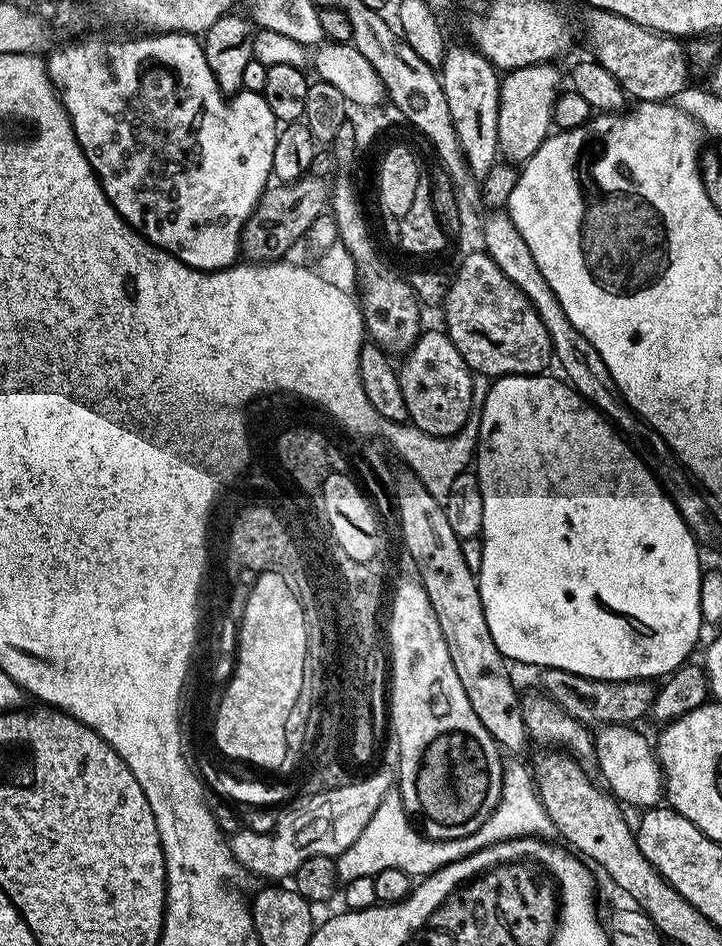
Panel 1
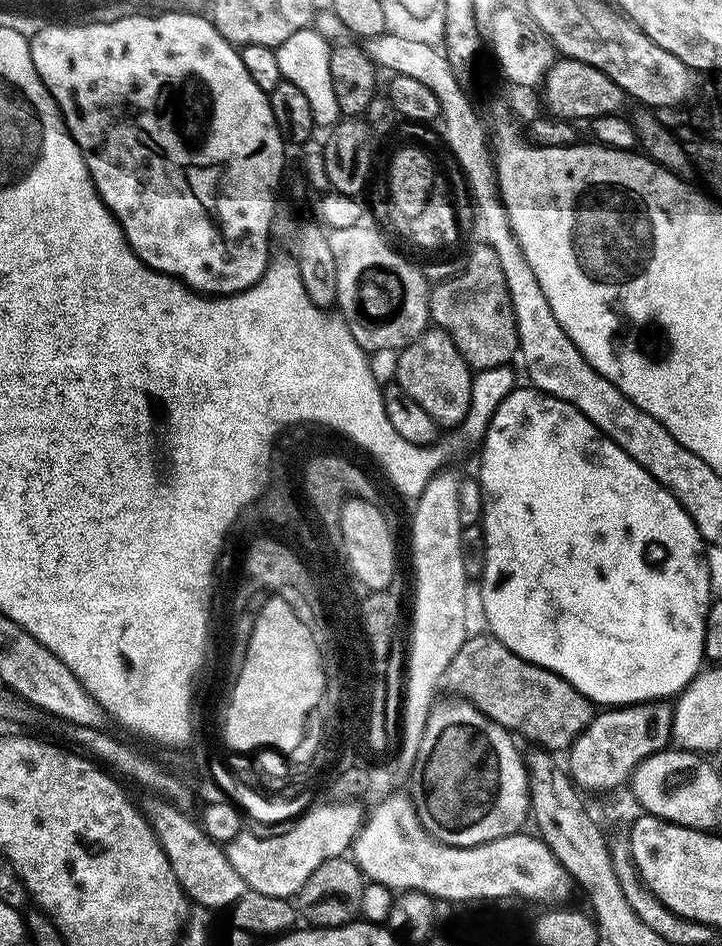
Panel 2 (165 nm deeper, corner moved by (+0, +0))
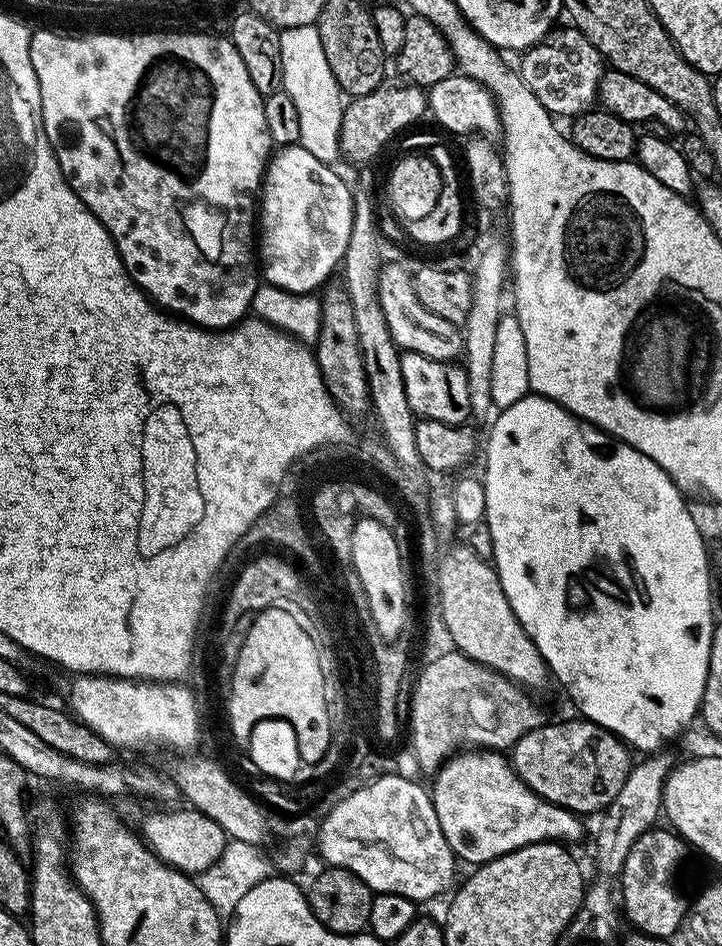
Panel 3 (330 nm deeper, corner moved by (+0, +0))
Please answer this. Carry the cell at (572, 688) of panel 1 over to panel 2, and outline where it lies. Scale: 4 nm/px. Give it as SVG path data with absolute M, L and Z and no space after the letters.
M469 635L450 662L446 675L449 693L468 701L517 737L533 740L541 749L556 754L559 748L571 748L592 721L592 701L558 674L518 658L497 636L483 635Z

